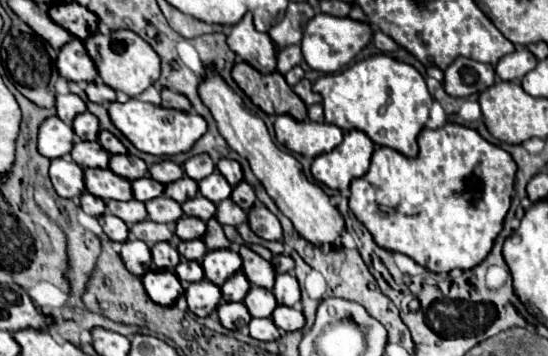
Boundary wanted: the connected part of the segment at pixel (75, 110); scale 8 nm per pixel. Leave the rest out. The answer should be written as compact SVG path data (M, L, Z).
M67 94L67 96L57 96L55 100L55 108L57 108L57 116L65 122L65 124L73 124L73 118L77 114L83 114L87 110L85 102L75 96L75 94Z

